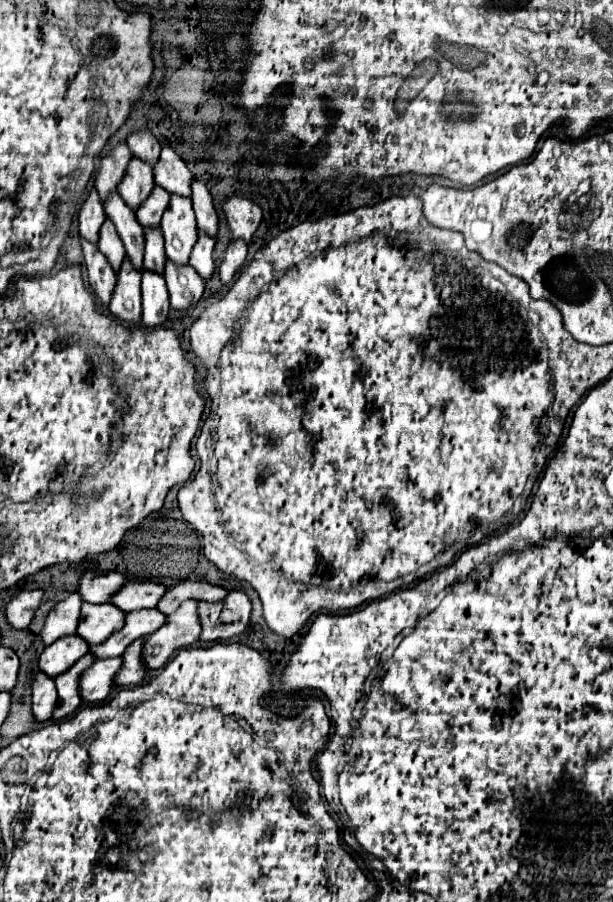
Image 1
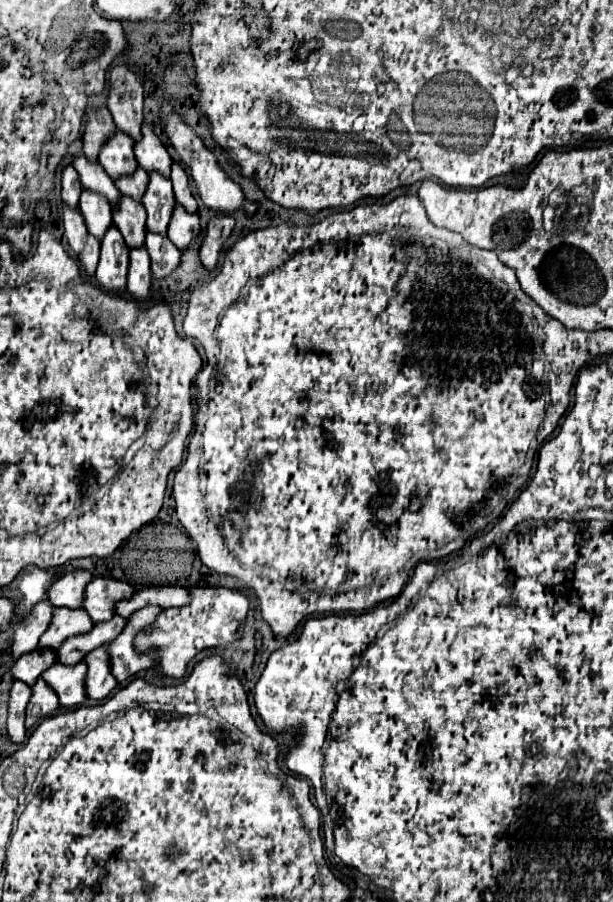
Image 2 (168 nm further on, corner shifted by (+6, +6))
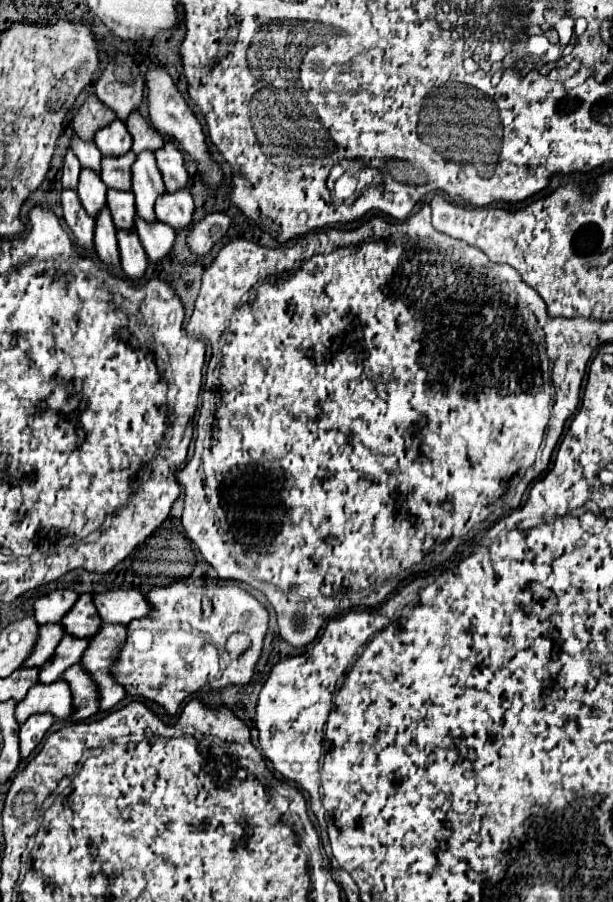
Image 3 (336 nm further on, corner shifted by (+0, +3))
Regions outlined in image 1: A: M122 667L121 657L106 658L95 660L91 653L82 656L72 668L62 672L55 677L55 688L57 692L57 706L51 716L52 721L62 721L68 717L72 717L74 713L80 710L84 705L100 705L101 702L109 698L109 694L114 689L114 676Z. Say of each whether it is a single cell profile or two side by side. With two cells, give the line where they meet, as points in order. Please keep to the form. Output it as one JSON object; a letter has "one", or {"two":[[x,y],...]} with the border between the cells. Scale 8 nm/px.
{"A":{"two":[[95,660],[78,678],[78,695],[82,703]]}}

